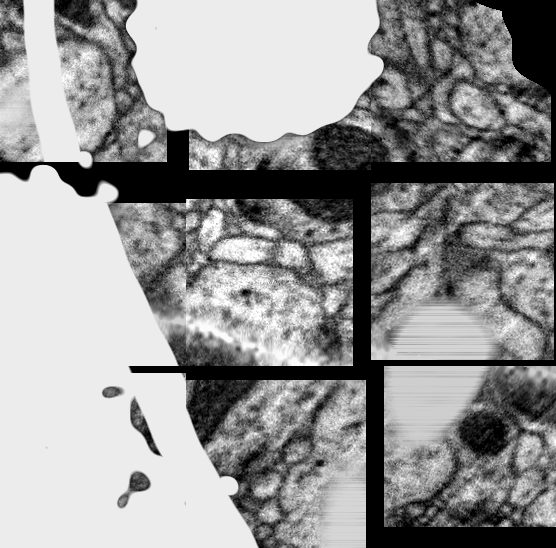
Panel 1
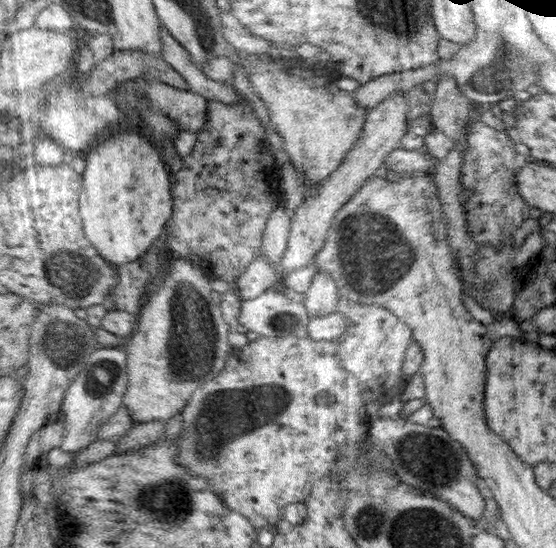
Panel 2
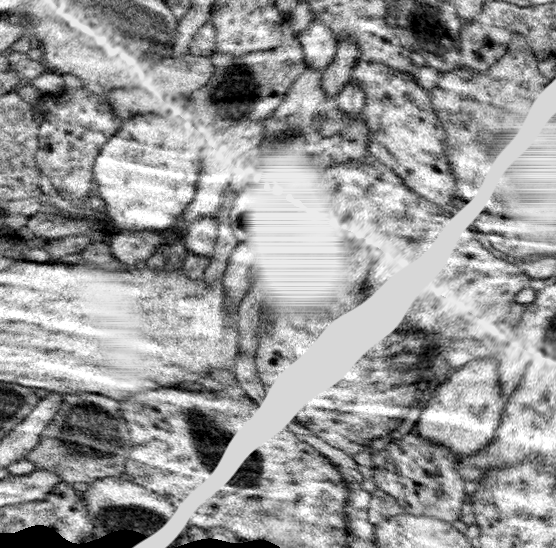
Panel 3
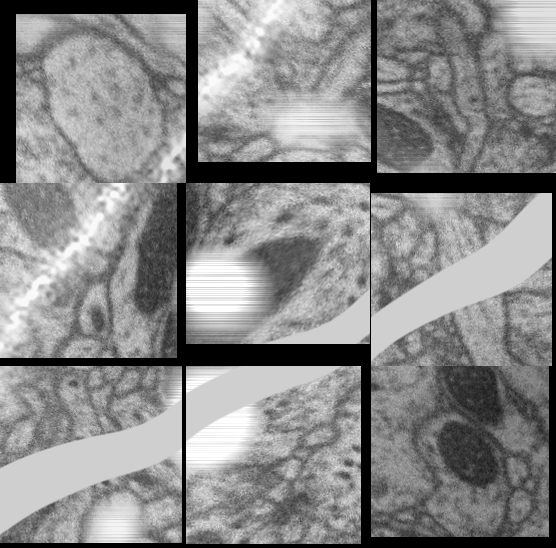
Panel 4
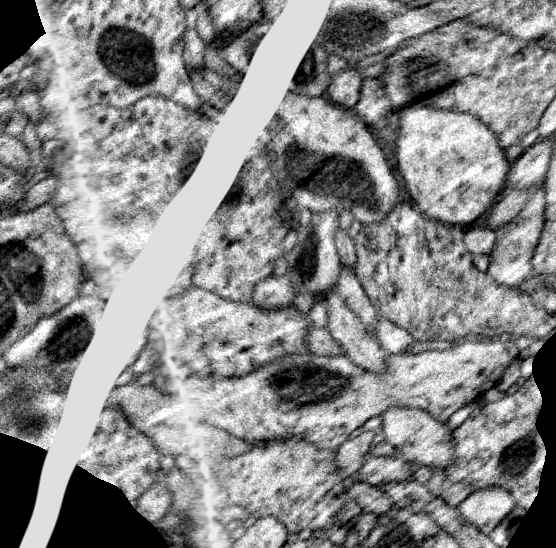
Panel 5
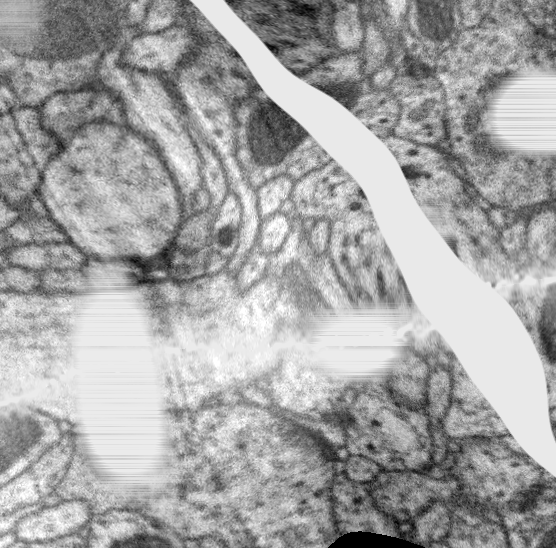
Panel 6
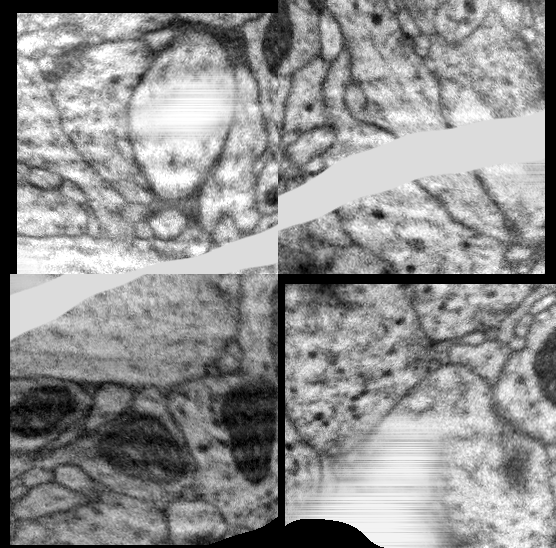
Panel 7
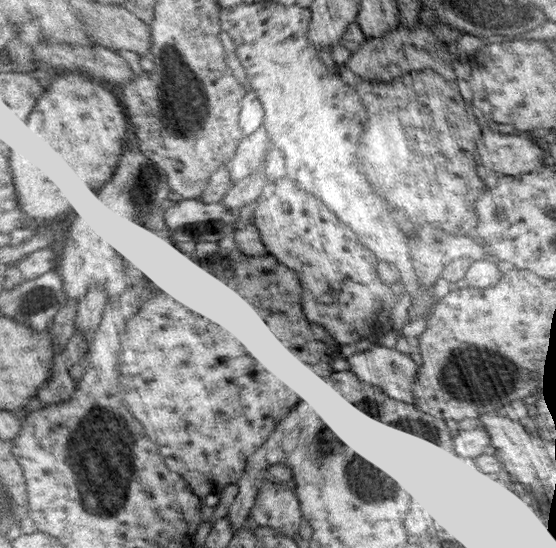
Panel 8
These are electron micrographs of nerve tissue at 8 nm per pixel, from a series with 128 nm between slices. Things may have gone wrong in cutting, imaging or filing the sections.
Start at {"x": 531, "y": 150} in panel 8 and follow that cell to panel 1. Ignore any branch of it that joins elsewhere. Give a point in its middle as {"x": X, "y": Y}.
{"x": 474, "y": 106}

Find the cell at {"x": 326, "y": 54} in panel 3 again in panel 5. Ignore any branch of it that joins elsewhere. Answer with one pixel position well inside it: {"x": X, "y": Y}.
{"x": 394, "y": 340}

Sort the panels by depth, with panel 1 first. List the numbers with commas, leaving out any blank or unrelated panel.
1, 4, 2, 5, 8, 7, 3, 6

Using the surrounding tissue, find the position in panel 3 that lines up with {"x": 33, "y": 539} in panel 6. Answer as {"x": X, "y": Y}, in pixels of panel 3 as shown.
{"x": 18, "y": 502}

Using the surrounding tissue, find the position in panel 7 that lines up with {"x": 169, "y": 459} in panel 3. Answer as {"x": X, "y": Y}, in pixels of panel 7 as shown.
{"x": 224, "y": 471}

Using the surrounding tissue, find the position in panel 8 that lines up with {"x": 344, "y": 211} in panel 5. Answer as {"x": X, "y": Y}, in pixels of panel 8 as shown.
{"x": 172, "y": 208}

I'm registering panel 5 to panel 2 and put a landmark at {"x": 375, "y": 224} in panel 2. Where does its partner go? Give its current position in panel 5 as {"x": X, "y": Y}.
{"x": 332, "y": 398}

